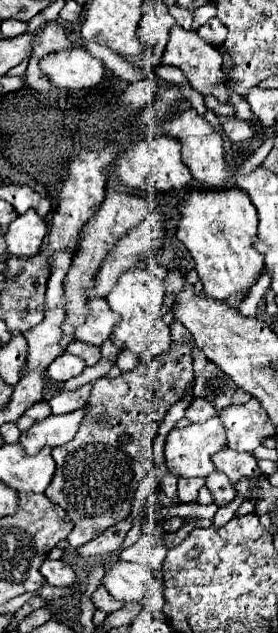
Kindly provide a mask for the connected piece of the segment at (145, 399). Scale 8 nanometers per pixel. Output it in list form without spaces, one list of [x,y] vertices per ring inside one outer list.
[[[171,322],[169,328],[173,338],[169,352],[153,358],[147,366],[137,364],[135,370],[117,378],[99,378],[93,382],[91,406],[83,426],[71,442],[53,450],[57,470],[45,496],[59,504],[75,522],[67,538],[73,548],[87,544],[129,516],[139,482],[153,470],[153,462],[149,460],[153,440],[143,434],[143,426],[147,422],[161,422],[169,408],[179,402],[193,384],[191,350],[195,348],[195,340],[179,322]]]

